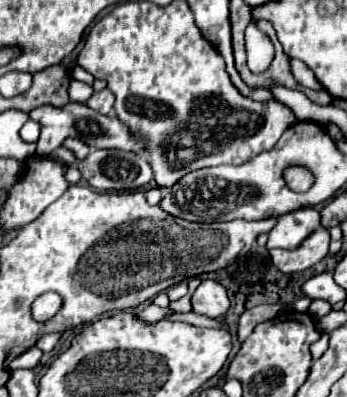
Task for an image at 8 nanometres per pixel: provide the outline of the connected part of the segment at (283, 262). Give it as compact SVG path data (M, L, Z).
M318 229L298 245L298 249L270 249L272 265L282 273L296 273L316 265L320 259L328 255L330 233L326 229Z

